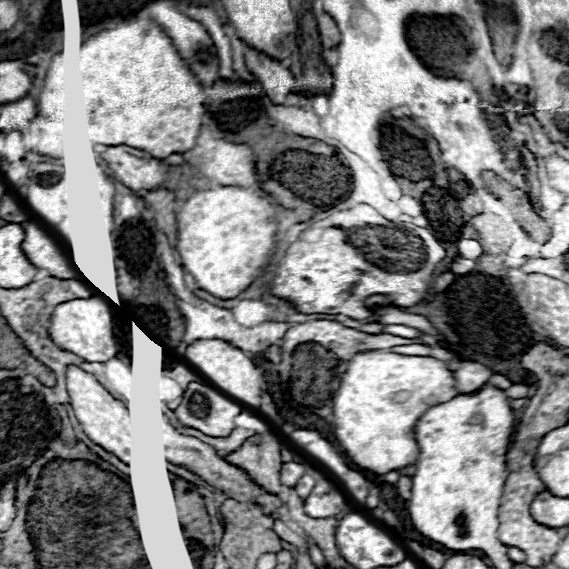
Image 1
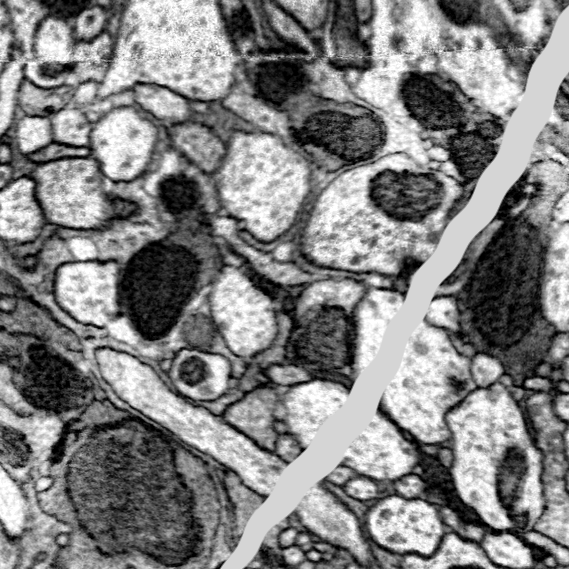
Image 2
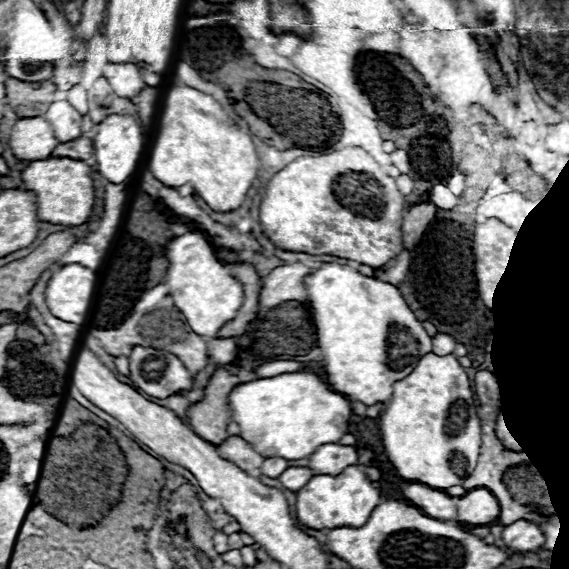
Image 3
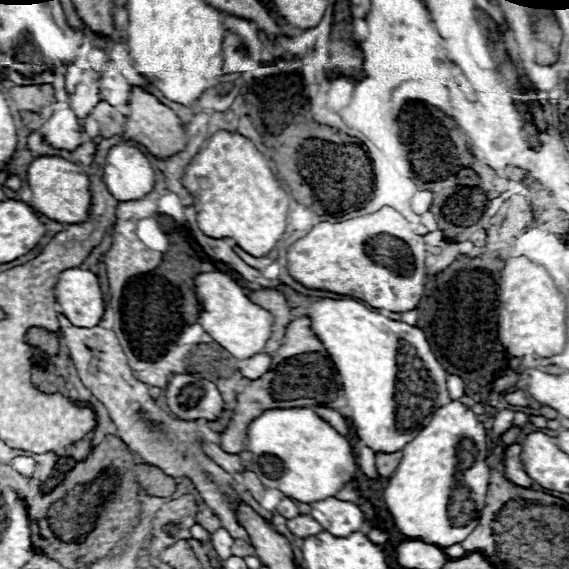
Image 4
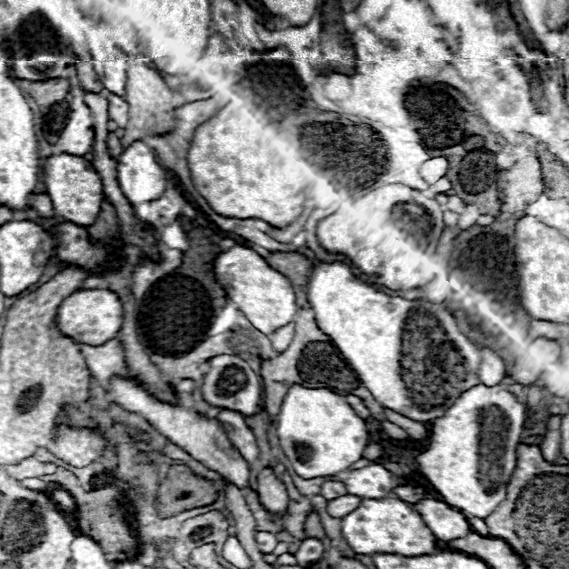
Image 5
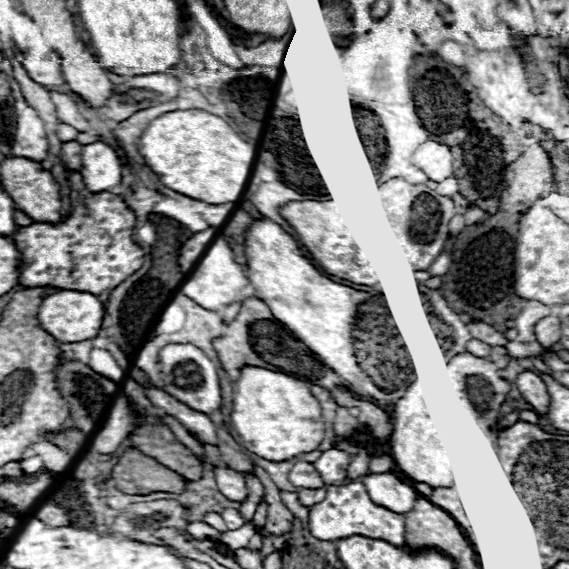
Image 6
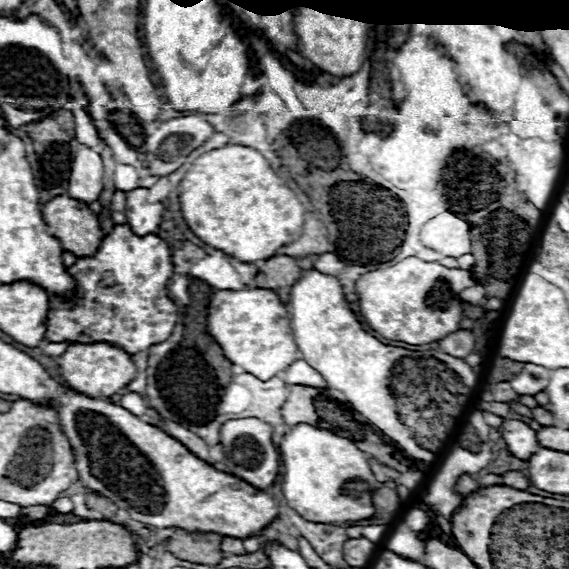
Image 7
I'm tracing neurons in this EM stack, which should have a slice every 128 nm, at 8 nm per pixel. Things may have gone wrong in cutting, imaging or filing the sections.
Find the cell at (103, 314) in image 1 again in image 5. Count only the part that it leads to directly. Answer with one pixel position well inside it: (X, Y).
(94, 316)

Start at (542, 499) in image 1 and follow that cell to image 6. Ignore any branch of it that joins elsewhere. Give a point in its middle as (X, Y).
(532, 388)

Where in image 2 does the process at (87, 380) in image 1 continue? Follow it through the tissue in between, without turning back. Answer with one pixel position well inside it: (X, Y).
(266, 473)

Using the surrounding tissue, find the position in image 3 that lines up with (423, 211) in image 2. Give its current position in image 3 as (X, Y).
(385, 210)

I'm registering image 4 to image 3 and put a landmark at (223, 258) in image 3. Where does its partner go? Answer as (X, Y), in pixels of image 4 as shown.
(256, 301)

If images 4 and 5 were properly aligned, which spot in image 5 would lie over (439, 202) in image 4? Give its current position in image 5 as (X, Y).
(454, 167)

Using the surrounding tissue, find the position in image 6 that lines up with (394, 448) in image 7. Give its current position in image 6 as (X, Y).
(337, 380)

